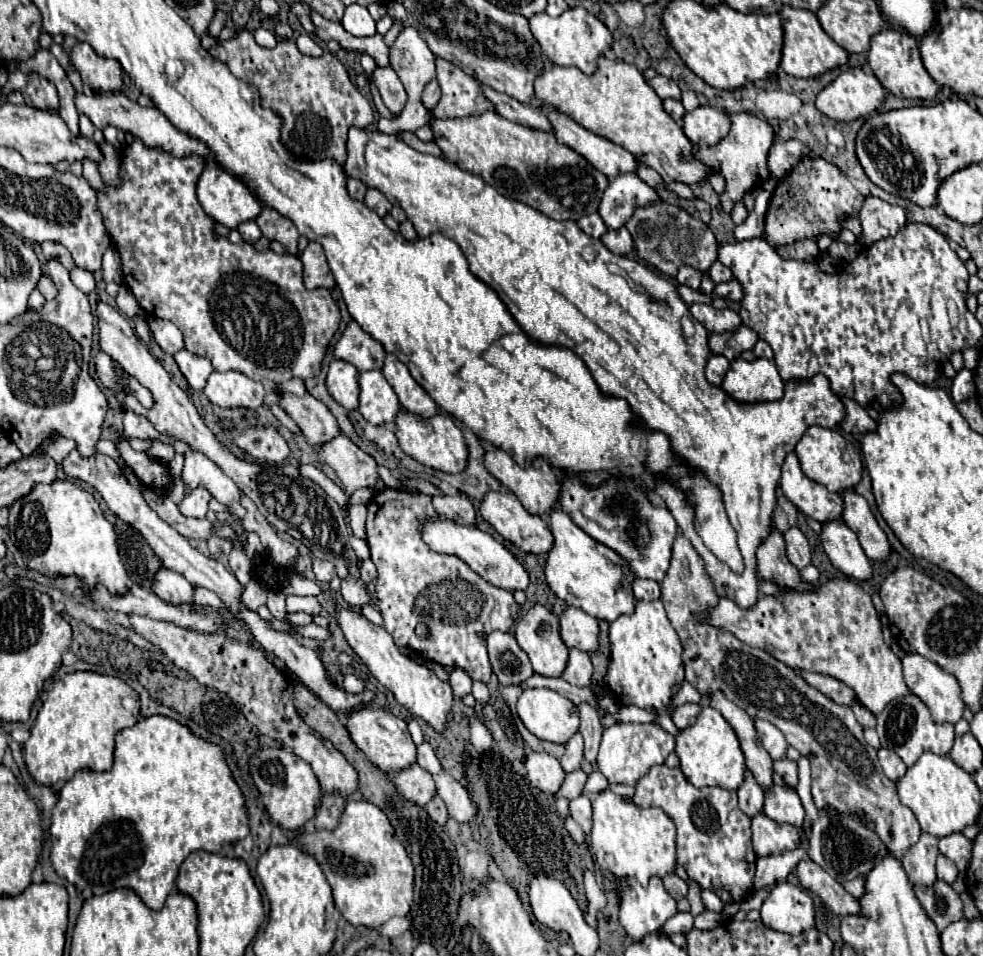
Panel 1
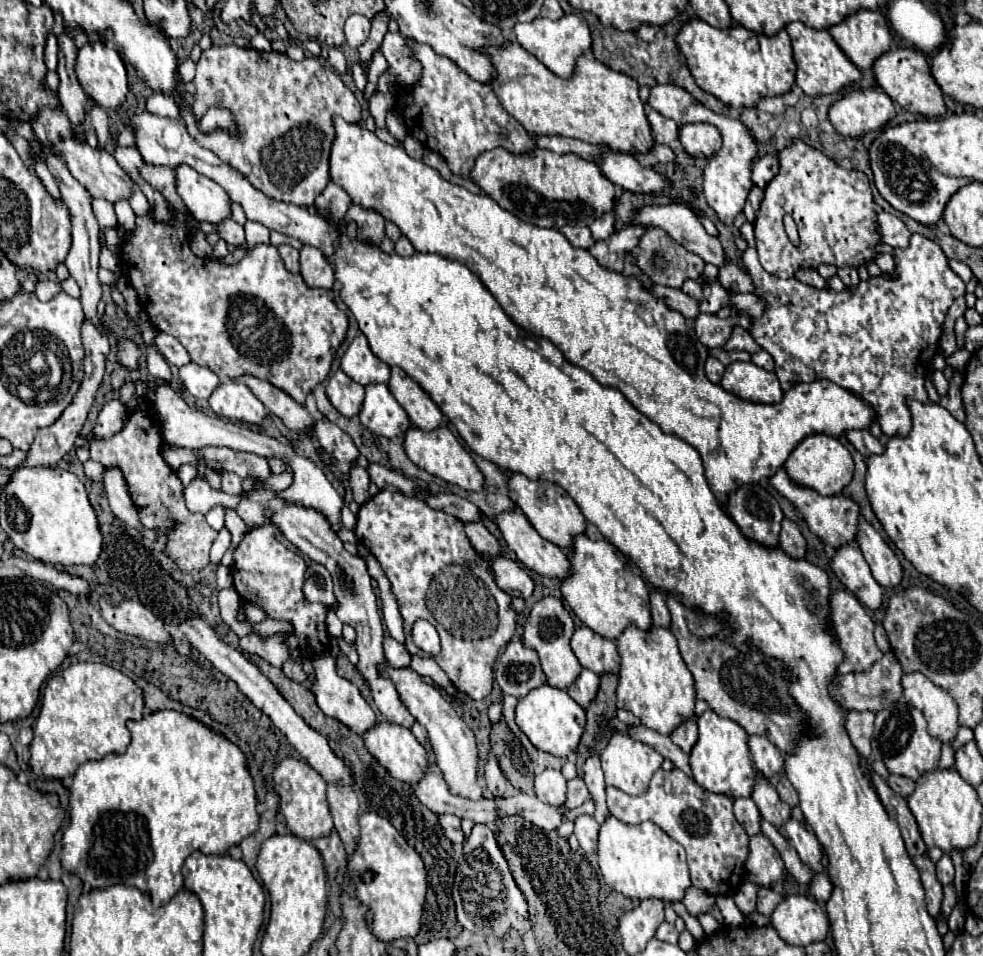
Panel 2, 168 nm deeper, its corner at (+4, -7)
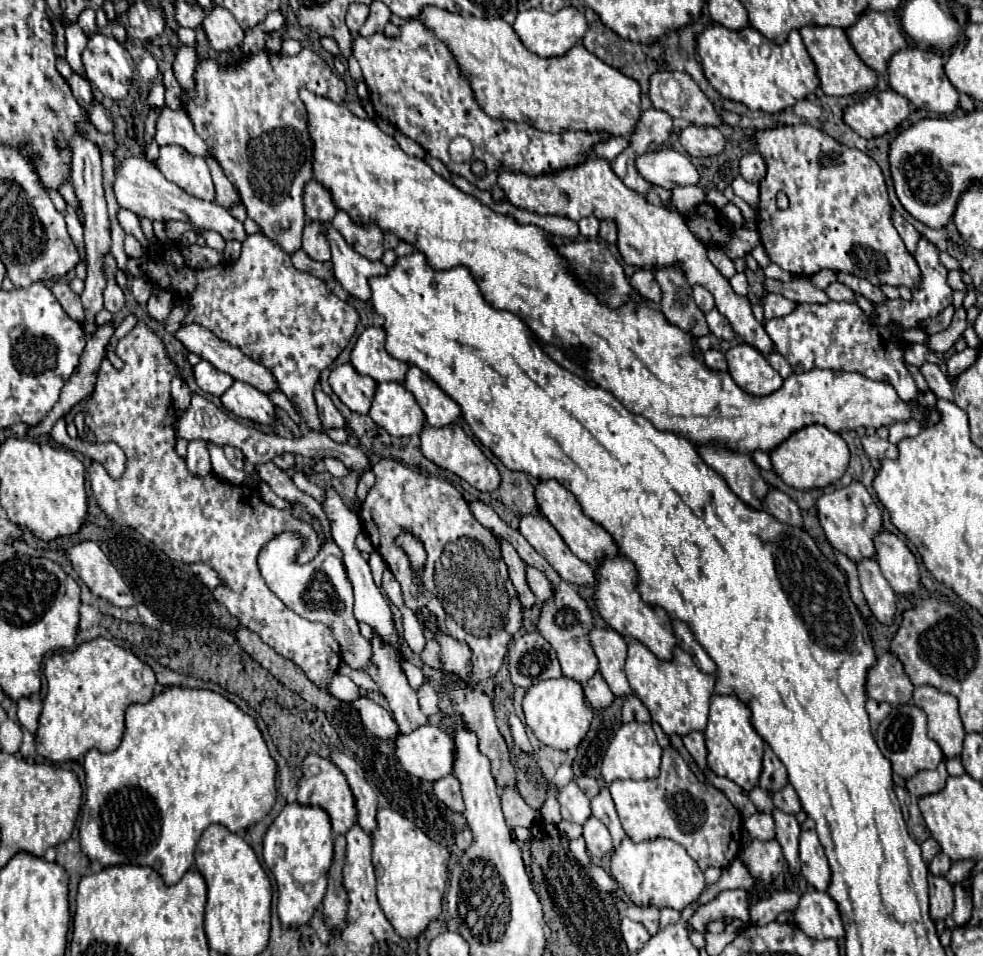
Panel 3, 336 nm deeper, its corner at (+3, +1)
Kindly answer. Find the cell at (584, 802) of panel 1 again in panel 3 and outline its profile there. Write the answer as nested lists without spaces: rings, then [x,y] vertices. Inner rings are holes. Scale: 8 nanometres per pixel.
[[[590,817],[584,825],[584,839],[586,839],[586,849],[592,857],[606,857],[612,853],[612,839],[604,823],[600,823],[596,817]]]

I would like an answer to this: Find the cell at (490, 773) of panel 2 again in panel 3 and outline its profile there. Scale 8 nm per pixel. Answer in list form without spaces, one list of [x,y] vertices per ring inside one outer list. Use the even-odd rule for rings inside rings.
[[[504,789],[500,795],[502,795],[500,799],[502,799],[504,819],[510,829],[514,829],[518,825],[532,827],[536,821],[540,821],[540,813],[532,811],[532,807],[528,807],[524,803],[524,799],[520,797],[520,793],[516,789]]]

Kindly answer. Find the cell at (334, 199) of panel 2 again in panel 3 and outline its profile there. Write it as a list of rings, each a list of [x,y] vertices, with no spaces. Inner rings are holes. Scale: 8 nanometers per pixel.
[[[308,181],[304,187],[304,211],[308,219],[316,219],[322,223],[330,223],[336,215],[336,205],[328,193],[318,181]]]

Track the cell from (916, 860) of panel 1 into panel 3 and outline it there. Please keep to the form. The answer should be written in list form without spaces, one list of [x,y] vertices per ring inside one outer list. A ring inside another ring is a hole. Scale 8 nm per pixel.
[[[928,877],[928,885],[930,885],[930,917],[934,921],[946,919],[948,915],[952,915],[954,909],[954,893],[952,893],[952,885],[944,879],[944,877]]]

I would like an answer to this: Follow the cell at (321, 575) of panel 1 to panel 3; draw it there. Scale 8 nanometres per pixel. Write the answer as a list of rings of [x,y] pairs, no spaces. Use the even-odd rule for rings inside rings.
[[[328,531],[328,539],[326,539],[322,551],[316,555],[316,559],[306,565],[300,565],[300,563],[296,563],[296,555],[288,553],[290,551],[288,543],[286,545],[284,543],[286,543],[284,537],[274,535],[262,547],[262,551],[258,555],[258,567],[260,567],[260,573],[266,581],[266,585],[270,587],[272,593],[276,593],[280,597],[280,601],[286,607],[290,607],[300,617],[328,625],[334,633],[334,639],[340,645],[342,661],[348,667],[352,667],[354,671],[362,671],[366,665],[372,663],[372,643],[360,635],[358,621],[352,613],[354,595],[352,595],[352,585],[348,581],[348,575],[346,575],[346,569],[342,563],[340,547],[334,543],[334,539],[330,537],[330,531]]]

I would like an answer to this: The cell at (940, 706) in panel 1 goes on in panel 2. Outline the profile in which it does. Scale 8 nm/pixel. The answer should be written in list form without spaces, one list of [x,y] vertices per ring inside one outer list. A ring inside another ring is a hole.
[[[919,671],[905,673],[901,677],[901,687],[905,701],[911,707],[923,711],[929,723],[929,735],[941,739],[943,743],[953,741],[959,723],[957,723],[957,703],[951,697],[951,693],[933,685]]]

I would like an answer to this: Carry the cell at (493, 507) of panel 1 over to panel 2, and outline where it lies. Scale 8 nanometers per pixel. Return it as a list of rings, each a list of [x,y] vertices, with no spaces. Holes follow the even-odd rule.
[[[503,511],[495,517],[495,523],[507,547],[525,567],[545,577],[561,579],[567,575],[567,555],[555,543],[543,539],[521,511]]]

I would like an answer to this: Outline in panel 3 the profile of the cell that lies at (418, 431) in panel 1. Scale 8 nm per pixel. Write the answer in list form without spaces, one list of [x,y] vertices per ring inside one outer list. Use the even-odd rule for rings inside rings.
[[[426,425],[420,433],[420,451],[438,467],[448,469],[468,481],[478,491],[494,491],[500,485],[500,473],[496,465],[482,453],[482,449],[464,433],[460,425],[448,425],[448,427],[430,427]]]

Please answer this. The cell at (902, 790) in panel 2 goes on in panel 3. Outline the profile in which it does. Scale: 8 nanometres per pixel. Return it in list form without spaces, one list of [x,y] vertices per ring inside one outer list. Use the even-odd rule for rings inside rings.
[[[942,761],[934,771],[920,771],[912,779],[908,779],[906,789],[914,797],[924,797],[924,795],[932,795],[932,793],[940,791],[944,787],[946,779],[948,779],[948,771],[946,771],[946,763]]]

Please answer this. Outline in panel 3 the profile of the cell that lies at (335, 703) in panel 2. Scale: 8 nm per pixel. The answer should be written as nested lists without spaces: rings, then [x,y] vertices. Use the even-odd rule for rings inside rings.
[[[360,697],[356,703],[352,703],[352,707],[358,709],[364,727],[372,735],[376,735],[376,737],[380,737],[384,741],[394,743],[394,737],[398,735],[400,729],[396,725],[396,721],[392,719],[392,715],[384,707],[372,703],[368,697]]]

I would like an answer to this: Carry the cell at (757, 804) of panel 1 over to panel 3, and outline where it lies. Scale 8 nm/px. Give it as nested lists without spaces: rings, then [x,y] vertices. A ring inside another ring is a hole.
[[[754,813],[754,815],[746,817],[744,827],[750,833],[750,837],[758,839],[758,841],[770,841],[776,837],[774,821],[770,815],[764,815],[764,813]]]

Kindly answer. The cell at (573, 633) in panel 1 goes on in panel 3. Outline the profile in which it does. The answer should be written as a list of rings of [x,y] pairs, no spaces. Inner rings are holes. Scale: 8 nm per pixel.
[[[594,629],[590,633],[590,641],[600,661],[600,673],[604,675],[612,693],[616,697],[634,695],[634,691],[628,685],[626,673],[624,673],[626,641],[614,629]]]

